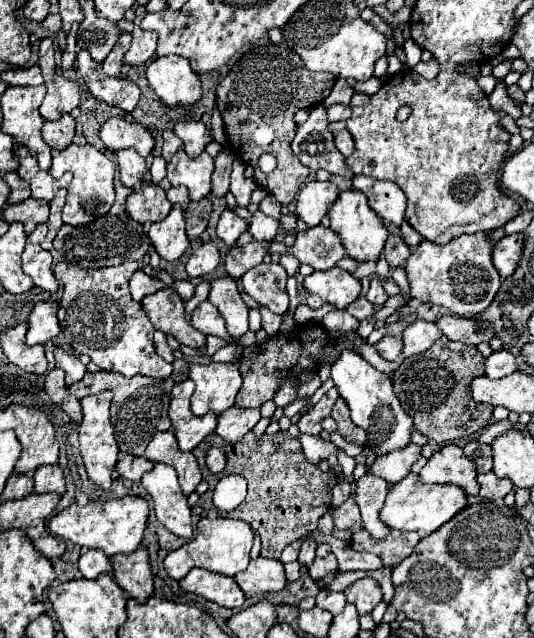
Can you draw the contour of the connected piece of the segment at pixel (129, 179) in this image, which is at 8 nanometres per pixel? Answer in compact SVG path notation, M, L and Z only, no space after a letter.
M132 148L118 150L116 156L118 156L118 168L120 168L120 180L122 180L122 184L128 186L128 188L140 184L144 174L146 174L146 162L144 162L144 158L136 150L132 150Z

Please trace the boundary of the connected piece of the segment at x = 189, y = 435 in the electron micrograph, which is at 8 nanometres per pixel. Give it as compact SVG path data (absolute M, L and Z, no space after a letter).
M184 380L172 388L170 420L172 420L172 430L178 438L178 446L182 450L194 450L208 434L212 434L216 430L214 412L208 412L202 418L192 416L192 412L190 412L192 392L194 392L192 380Z

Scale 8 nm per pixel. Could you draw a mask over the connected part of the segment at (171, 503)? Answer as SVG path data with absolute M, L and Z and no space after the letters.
M156 464L142 476L146 492L154 500L158 520L176 536L191 538L191 508L180 490L176 470L166 464Z

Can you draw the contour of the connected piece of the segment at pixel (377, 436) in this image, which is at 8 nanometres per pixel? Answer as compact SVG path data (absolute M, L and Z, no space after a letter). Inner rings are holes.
M342 352L332 366L332 380L334 380L334 386L338 388L338 394L346 400L350 408L352 422L366 432L366 444L372 448L376 458L388 452L406 448L410 444L414 420L402 410L400 400L394 394L392 382L388 376L372 368L360 354ZM374 412L376 412L376 424L374 424Z

